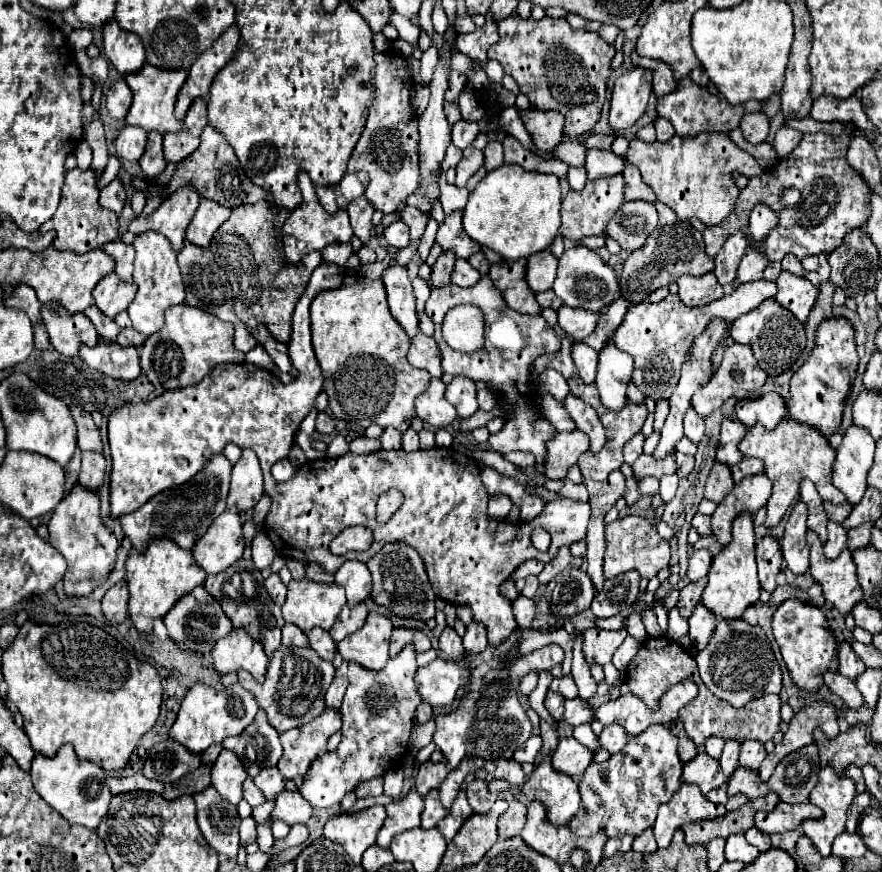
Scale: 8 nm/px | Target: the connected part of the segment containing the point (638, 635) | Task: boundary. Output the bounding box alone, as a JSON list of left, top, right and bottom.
[625,613,647,641]

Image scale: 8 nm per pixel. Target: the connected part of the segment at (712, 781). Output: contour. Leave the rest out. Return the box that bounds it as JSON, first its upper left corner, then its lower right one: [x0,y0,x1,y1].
[681,753,725,795]

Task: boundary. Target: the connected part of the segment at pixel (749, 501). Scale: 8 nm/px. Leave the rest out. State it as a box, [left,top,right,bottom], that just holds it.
[711,475,773,545]

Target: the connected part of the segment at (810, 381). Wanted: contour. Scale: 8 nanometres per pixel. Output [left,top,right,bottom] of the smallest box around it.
[789,317,859,439]

